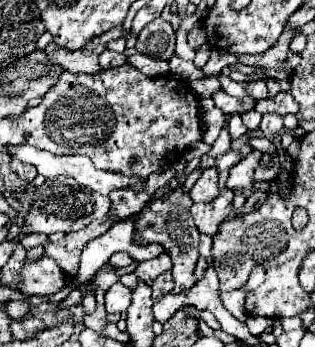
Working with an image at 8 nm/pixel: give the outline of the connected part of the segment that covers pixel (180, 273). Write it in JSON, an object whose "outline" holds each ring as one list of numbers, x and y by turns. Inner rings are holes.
{"outline":[[179,186,177,190,171,190,165,198,155,200,145,212,141,212,137,216,137,222,135,222,137,238,161,244,171,256,171,260,173,260,171,274,173,274,173,282,175,282,171,294,183,294,197,284,195,264,199,258,199,230,197,230,195,222,191,222,191,214,189,214,191,204,193,202,191,202,189,194,181,192,181,186]]}

